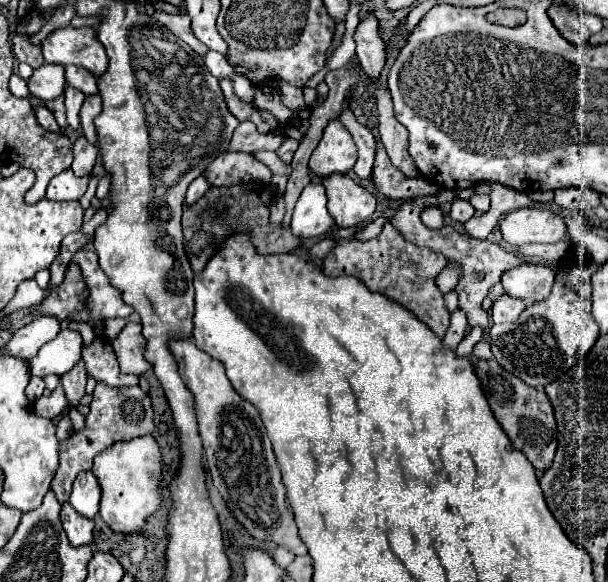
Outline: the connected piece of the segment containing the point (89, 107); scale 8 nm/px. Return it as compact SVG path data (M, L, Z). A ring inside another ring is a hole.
M89 95L89 97L85 97L83 107L81 107L81 131L83 131L83 137L85 137L91 145L97 143L93 119L99 115L99 111L101 111L101 97L99 97L99 95Z

